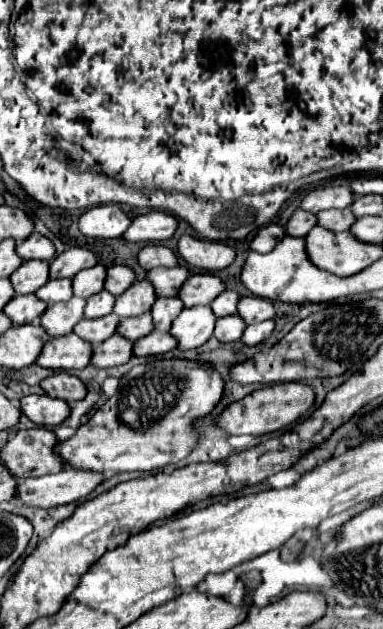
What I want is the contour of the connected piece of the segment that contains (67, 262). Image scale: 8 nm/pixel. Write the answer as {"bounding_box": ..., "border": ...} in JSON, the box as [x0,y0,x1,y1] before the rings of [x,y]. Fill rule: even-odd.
{"bounding_box":[50,248,96,278],"border":[[[68,248],[50,264],[50,278],[74,278],[80,270],[92,268],[96,256],[86,248]]]}

